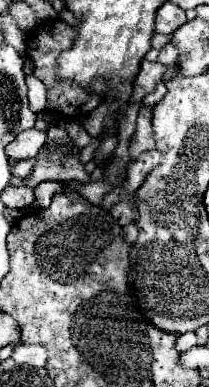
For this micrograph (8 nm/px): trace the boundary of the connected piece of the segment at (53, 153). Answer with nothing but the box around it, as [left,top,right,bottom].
[24,126,90,188]

